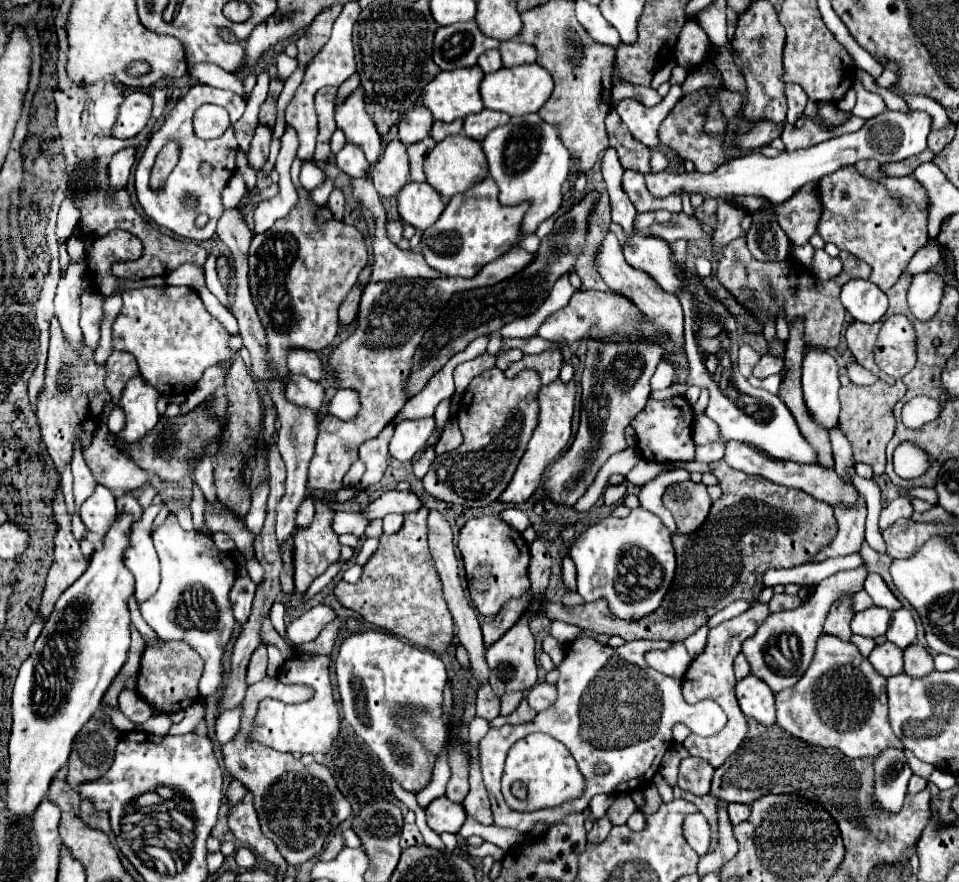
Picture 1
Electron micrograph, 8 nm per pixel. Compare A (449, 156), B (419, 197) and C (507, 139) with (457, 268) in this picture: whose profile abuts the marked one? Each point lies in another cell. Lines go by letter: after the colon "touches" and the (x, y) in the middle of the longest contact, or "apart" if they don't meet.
A: touches (469, 188)
B: touches (436, 220)
C: touches (511, 204)

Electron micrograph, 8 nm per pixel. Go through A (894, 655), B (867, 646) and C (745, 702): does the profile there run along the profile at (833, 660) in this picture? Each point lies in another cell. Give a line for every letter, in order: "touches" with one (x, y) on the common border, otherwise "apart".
A: touches (874, 668)
B: touches (858, 648)
C: touches (775, 708)

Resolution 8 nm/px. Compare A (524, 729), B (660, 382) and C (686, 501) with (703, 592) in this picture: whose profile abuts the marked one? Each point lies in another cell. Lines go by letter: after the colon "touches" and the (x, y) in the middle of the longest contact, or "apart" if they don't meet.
A: touches (649, 639)
B: apart
C: touches (700, 525)

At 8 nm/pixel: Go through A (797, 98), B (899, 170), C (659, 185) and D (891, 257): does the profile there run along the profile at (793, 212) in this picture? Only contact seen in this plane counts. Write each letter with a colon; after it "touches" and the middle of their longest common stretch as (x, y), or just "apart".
A: apart
B: apart
C: touches (793, 194)
D: touches (819, 207)

